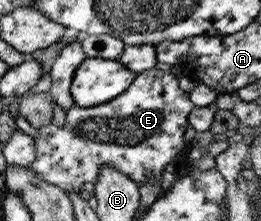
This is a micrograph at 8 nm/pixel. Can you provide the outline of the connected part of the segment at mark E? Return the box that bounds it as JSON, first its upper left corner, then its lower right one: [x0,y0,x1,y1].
[28,67,197,193]

